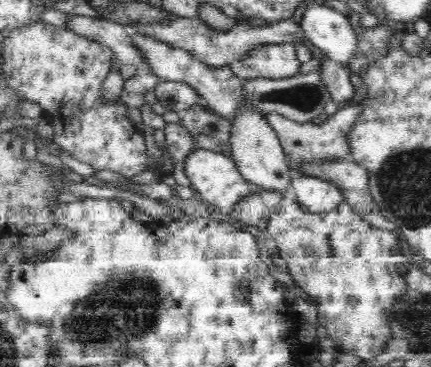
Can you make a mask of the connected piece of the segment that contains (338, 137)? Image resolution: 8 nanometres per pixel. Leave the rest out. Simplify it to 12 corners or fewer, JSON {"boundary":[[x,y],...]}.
{"boundary":[[362,102],[340,108],[323,124],[298,123],[277,113],[290,170],[301,162],[348,158],[349,131]]}

